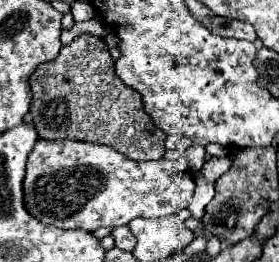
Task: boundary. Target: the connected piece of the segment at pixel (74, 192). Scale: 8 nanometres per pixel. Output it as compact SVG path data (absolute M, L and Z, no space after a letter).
M39 139L35 149L27 161L27 175L23 181L25 191L25 207L31 215L47 225L55 225L59 229L83 229L95 231L99 227L119 227L127 225L135 217L165 217L175 213L177 209L187 207L193 197L193 177L183 159L177 161L131 161L117 153L111 147L83 143L83 141L63 141L51 143Z

